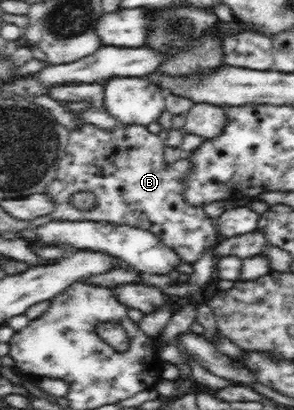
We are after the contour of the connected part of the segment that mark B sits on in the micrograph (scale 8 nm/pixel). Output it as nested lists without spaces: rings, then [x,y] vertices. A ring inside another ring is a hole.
[[[84,124],[71,130],[56,178],[44,190],[54,197],[55,210],[49,215],[52,221],[90,220],[142,228],[156,235],[183,262],[192,265],[204,250],[214,247],[219,234],[203,206],[185,202],[184,176],[188,174],[188,166],[166,163],[163,158],[165,147],[165,140],[144,125],[128,124],[108,132],[94,124]],[[76,192],[94,194],[92,210],[77,210],[70,204],[72,194]]]

